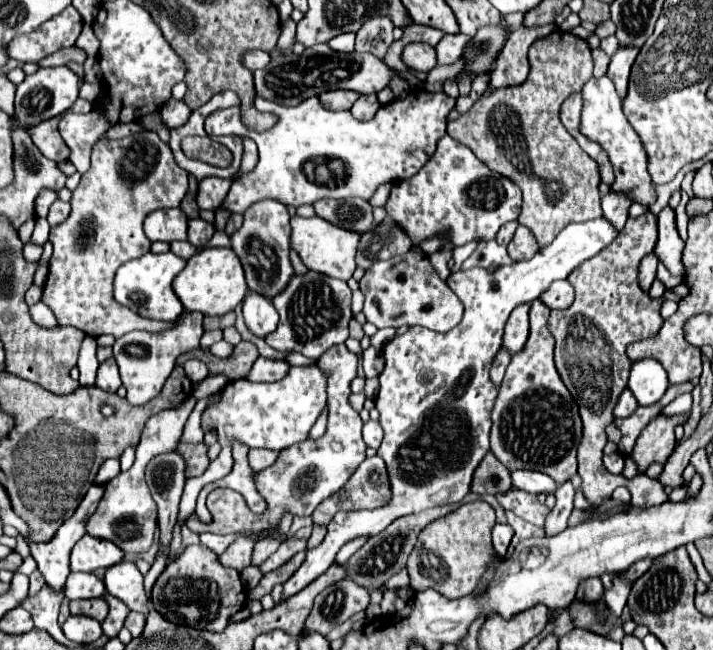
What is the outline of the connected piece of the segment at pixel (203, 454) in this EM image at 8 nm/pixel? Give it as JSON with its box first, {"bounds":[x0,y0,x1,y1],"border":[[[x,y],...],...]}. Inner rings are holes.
{"bounds":[176,441,210,477],"border":[[[204,441],[202,443],[180,443],[176,451],[186,463],[186,477],[198,477],[210,465],[208,445],[204,445]]]}

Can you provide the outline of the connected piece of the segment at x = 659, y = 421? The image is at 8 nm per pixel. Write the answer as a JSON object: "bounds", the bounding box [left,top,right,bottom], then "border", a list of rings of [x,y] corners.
{"bounds":[632,413,690,473],"border":[[[690,413],[684,415],[656,415],[646,429],[640,433],[636,447],[632,451],[634,461],[638,463],[640,471],[644,473],[646,467],[652,461],[664,463],[672,453],[672,441],[674,441],[674,427],[684,425],[688,421]]]}

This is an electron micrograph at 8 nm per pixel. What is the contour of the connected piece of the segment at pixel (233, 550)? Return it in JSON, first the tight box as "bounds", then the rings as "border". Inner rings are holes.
{"bounds":[218,537,254,571],"border":[[[238,537],[222,555],[218,555],[218,561],[220,561],[224,567],[232,567],[232,569],[236,569],[236,571],[242,571],[244,567],[250,565],[252,549],[254,549],[254,543],[252,543],[250,539]]]}

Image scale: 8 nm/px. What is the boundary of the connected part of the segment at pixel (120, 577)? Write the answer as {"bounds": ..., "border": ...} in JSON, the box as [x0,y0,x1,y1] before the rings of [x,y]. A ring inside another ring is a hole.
{"bounds":[104,561,150,615],"border":[[[122,561],[118,565],[108,567],[104,575],[104,585],[106,585],[106,593],[124,601],[128,609],[148,615],[150,601],[144,591],[142,573],[136,569],[132,561]]]}

